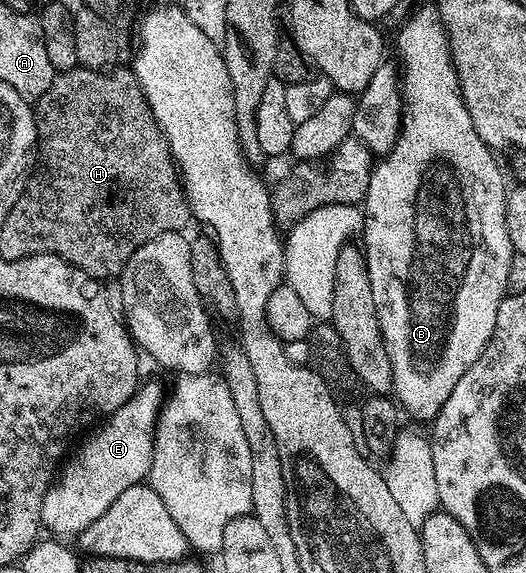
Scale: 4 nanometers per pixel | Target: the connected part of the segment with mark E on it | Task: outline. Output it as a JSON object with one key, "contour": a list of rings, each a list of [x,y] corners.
{"contour":[[[146,383],[136,390],[133,398],[121,405],[121,409],[108,415],[90,432],[92,435],[80,445],[75,456],[72,454],[66,460],[67,468],[65,463],[45,493],[39,522],[46,530],[48,527],[52,531],[48,531],[52,536],[78,537],[97,521],[97,517],[101,517],[101,513],[105,513],[105,509],[109,509],[109,505],[113,505],[117,497],[121,497],[121,493],[125,493],[125,489],[150,476],[155,425],[165,402],[165,391],[155,383]]]}

